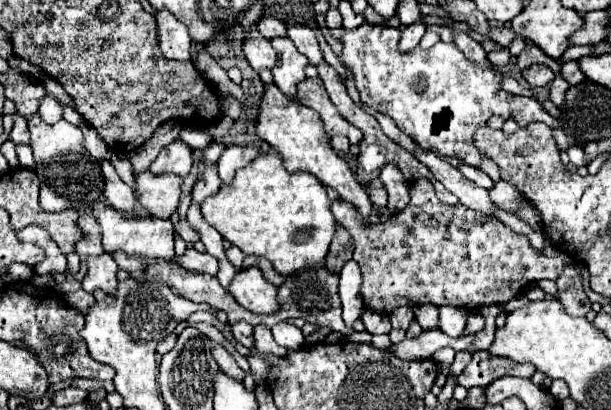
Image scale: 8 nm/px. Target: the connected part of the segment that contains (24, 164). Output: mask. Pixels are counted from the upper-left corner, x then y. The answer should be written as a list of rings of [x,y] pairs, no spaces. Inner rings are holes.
[[[28,145],[16,146],[19,166],[23,169],[34,169],[36,164],[32,153],[32,148]]]

